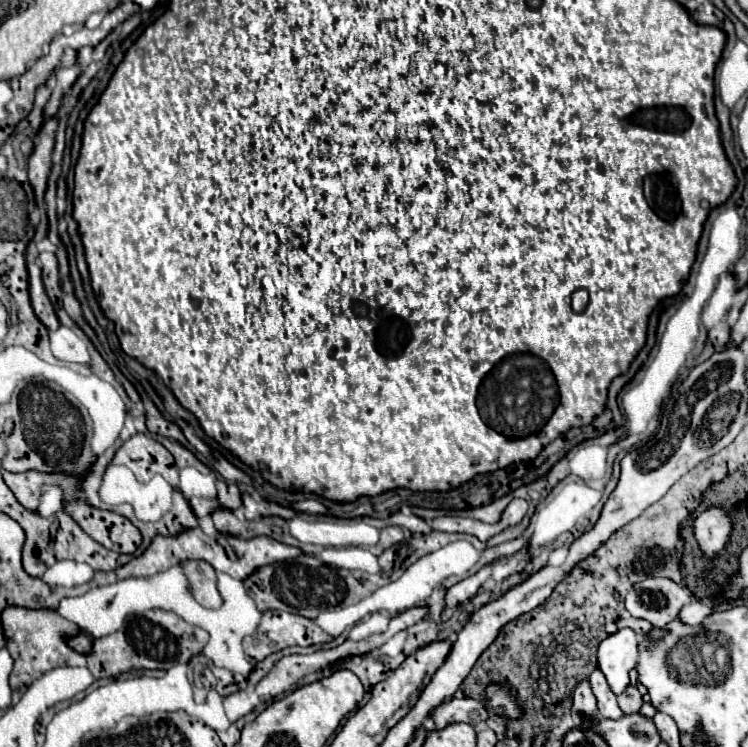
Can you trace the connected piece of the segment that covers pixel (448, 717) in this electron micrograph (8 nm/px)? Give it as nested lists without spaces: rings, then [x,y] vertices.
[[[450,699],[442,703],[436,713],[432,715],[434,719],[434,729],[444,729],[450,723],[468,723],[468,725],[478,725],[488,719],[486,707],[482,707],[480,701],[476,699]]]

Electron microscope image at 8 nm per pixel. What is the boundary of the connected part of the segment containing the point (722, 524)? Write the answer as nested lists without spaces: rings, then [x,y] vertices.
[[[712,507],[694,521],[694,535],[706,557],[714,557],[716,553],[720,553],[726,547],[730,533],[732,519],[722,507]]]

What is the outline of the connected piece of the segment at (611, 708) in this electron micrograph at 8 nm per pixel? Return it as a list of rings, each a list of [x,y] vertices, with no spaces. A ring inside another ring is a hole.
[[[594,671],[590,677],[590,689],[598,701],[598,711],[602,717],[606,719],[620,719],[622,717],[622,711],[616,703],[616,695],[606,687],[606,679],[602,679],[602,671]]]

